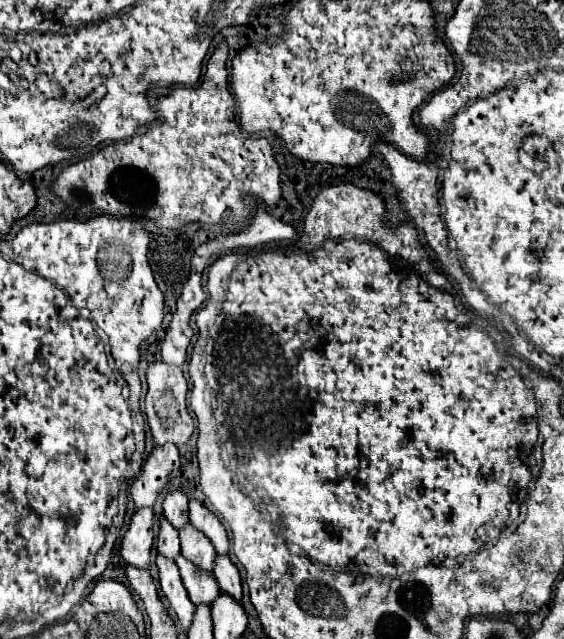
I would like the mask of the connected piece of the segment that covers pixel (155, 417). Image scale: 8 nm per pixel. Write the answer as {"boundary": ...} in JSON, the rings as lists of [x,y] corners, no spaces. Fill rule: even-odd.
{"boundary":[[[154,361],[146,369],[146,379],[148,379],[148,393],[146,393],[146,417],[148,425],[154,437],[156,445],[164,443],[174,443],[174,445],[184,445],[190,441],[190,435],[194,431],[194,421],[188,413],[186,407],[186,391],[188,383],[180,367],[172,367],[164,361]]]}

